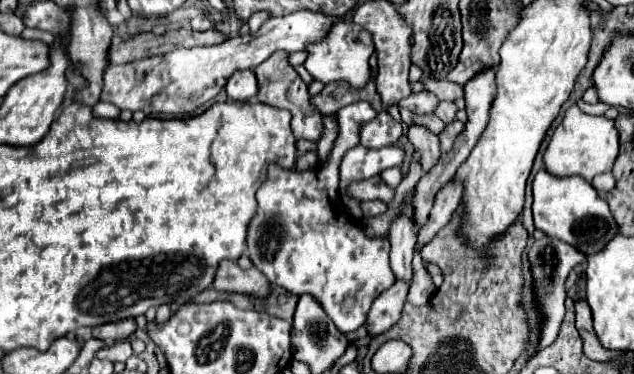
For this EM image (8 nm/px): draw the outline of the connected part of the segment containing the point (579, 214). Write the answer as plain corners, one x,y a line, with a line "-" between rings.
540,169
532,181
532,195
532,215
536,229
544,231
552,239
560,239
576,247
580,253
600,253
618,235
618,225
608,209
606,199
598,195
598,191
584,177
554,177

